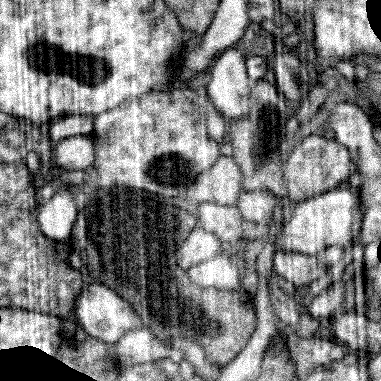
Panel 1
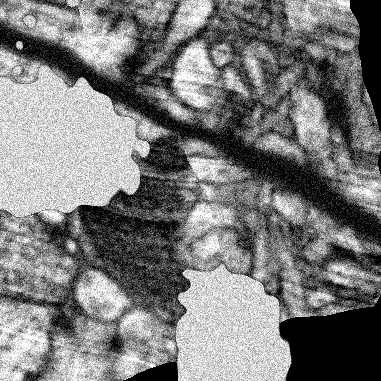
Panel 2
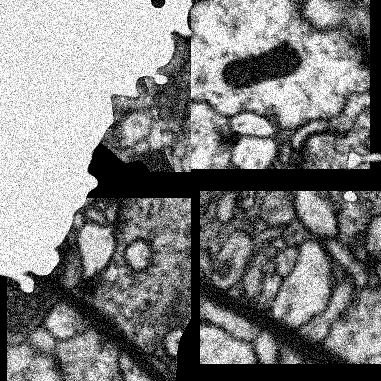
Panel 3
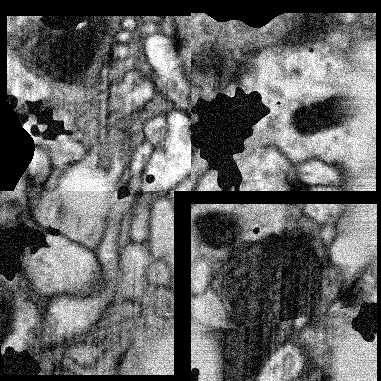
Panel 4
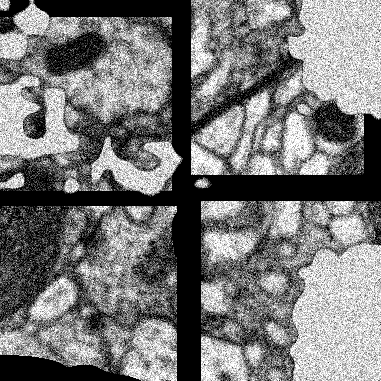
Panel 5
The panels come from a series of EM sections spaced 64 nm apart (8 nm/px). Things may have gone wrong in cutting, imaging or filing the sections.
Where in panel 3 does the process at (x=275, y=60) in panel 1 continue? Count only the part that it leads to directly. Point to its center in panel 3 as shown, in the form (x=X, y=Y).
(x=228, y=268)

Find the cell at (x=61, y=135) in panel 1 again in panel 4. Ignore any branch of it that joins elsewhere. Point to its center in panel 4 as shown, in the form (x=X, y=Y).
(x=315, y=173)

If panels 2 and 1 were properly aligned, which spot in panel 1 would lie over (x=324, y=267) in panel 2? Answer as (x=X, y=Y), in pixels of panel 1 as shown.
(x=330, y=321)

